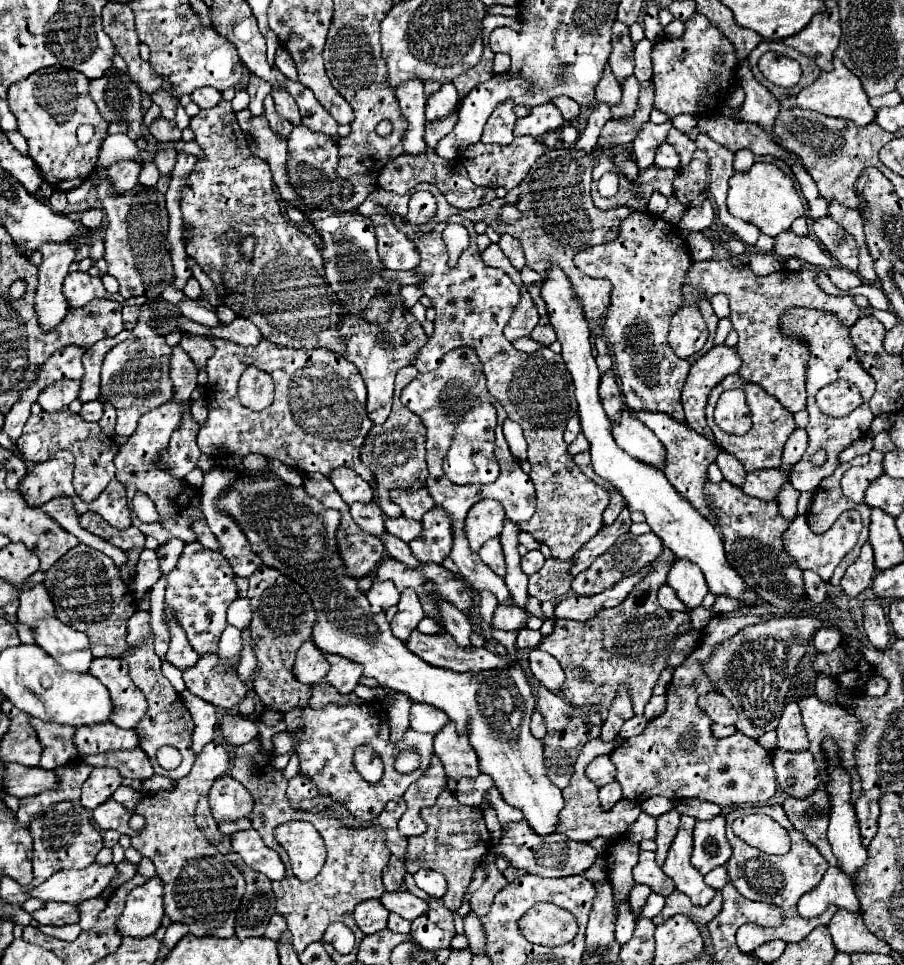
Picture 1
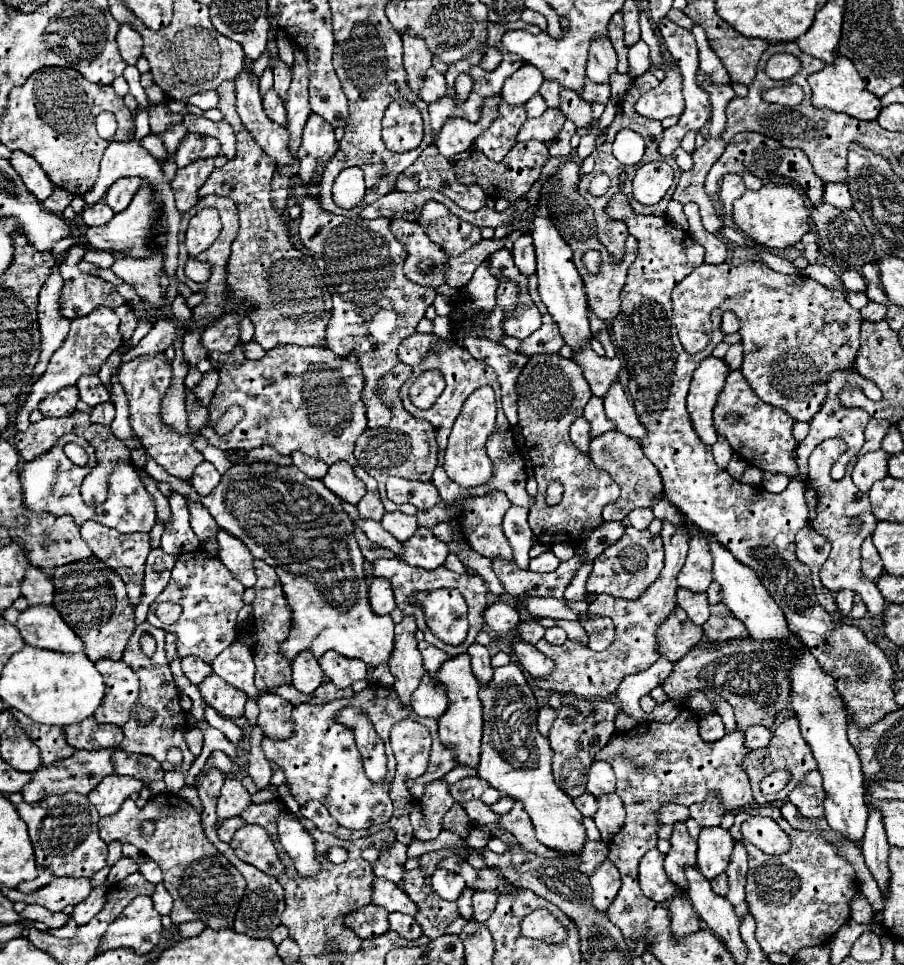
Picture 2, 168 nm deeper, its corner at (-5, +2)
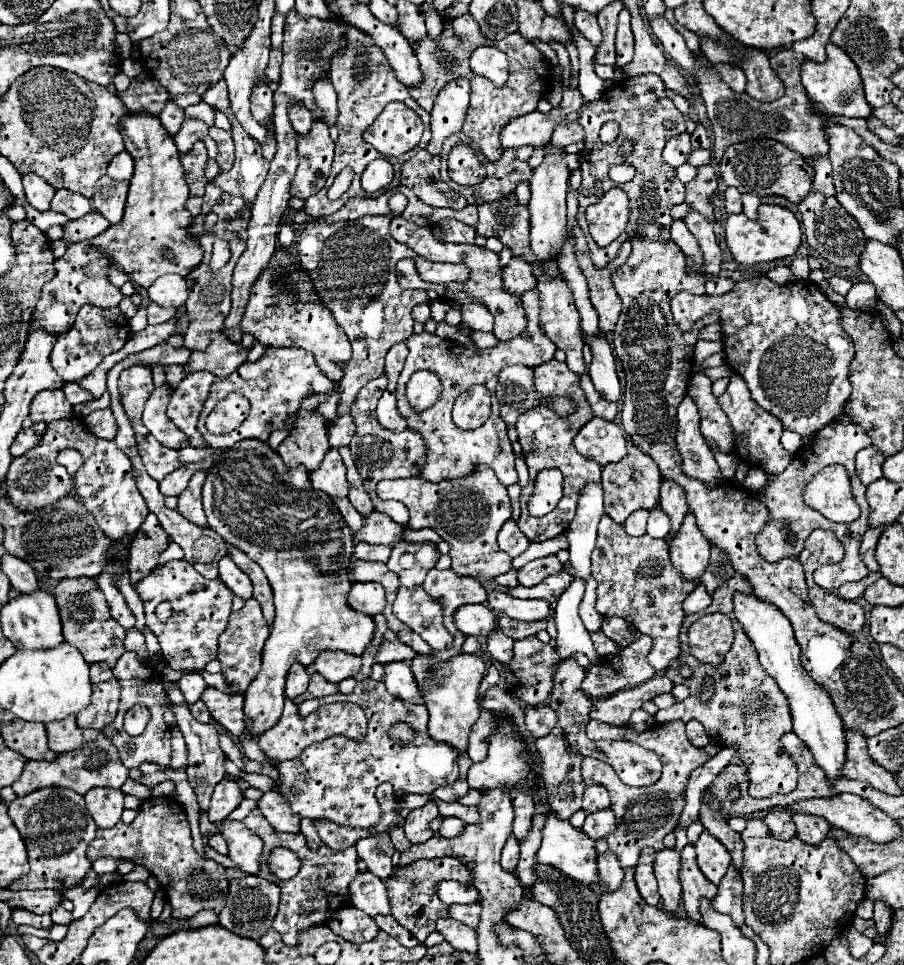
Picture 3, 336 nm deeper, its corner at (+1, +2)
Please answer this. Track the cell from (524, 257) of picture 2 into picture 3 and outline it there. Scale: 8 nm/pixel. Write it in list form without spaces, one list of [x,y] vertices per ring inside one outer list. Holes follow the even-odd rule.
[[[512,258],[510,264],[502,272],[502,278],[504,278],[506,292],[516,294],[516,296],[522,296],[524,292],[536,288],[534,274],[532,274],[530,266],[526,262],[522,262],[522,258]]]

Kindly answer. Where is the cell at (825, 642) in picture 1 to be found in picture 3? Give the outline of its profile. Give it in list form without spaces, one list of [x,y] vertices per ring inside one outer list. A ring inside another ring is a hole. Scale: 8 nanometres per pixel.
[[[870,572],[870,574],[868,574],[864,580],[860,580],[860,582],[844,584],[844,586],[838,588],[838,596],[844,598],[844,600],[856,600],[856,598],[860,598],[860,596],[864,594],[864,590],[866,590],[872,582],[876,582],[880,576],[882,576],[880,572],[874,572],[874,574]]]

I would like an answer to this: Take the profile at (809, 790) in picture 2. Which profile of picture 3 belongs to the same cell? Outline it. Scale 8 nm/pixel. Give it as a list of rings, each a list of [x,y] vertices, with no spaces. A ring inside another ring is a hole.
[[[794,814],[794,824],[798,828],[796,836],[810,844],[810,846],[818,846],[826,836],[828,836],[828,822],[824,818],[814,818],[814,816],[806,816],[806,814]]]

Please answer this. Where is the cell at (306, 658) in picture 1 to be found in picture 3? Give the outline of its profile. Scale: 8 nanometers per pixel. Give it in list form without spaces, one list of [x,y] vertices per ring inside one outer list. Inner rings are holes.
[[[294,664],[286,676],[286,688],[284,688],[284,696],[286,698],[296,698],[300,694],[306,692],[306,686],[308,686],[308,674],[306,674],[306,668],[304,666],[298,666]]]

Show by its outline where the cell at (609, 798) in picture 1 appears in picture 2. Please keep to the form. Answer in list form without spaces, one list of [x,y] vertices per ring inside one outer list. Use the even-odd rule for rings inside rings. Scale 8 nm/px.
[[[610,792],[610,794],[604,794],[602,798],[598,798],[598,812],[594,814],[594,822],[596,822],[604,842],[610,842],[612,834],[616,834],[616,830],[620,830],[620,826],[624,824],[624,806],[616,792]]]

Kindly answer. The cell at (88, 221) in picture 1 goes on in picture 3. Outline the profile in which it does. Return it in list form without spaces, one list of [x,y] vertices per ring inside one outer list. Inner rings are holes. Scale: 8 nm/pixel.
[[[90,212],[78,220],[68,220],[64,224],[64,236],[62,240],[66,244],[76,244],[76,242],[84,242],[84,240],[92,240],[96,236],[100,236],[106,226],[110,226],[110,222],[106,222],[106,218],[102,218],[102,214],[98,212]]]

